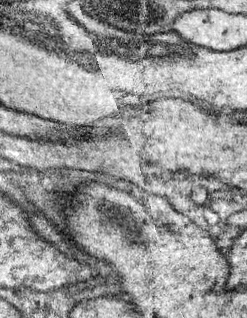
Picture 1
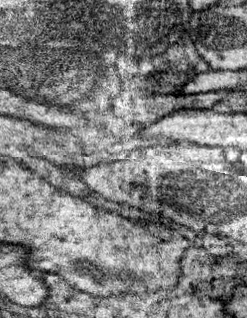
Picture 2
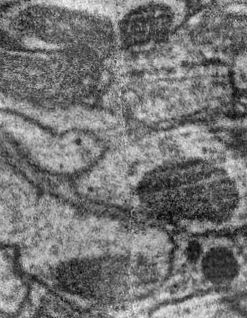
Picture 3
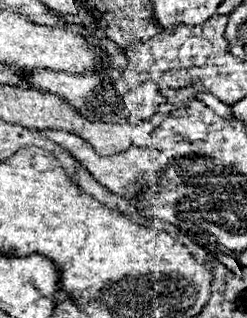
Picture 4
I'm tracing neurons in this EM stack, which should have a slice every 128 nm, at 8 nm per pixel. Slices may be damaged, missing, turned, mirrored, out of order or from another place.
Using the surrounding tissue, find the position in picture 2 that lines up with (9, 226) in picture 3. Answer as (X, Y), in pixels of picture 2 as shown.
(42, 222)

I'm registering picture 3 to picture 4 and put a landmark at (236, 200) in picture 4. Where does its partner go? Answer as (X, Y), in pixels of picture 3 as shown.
(224, 198)

